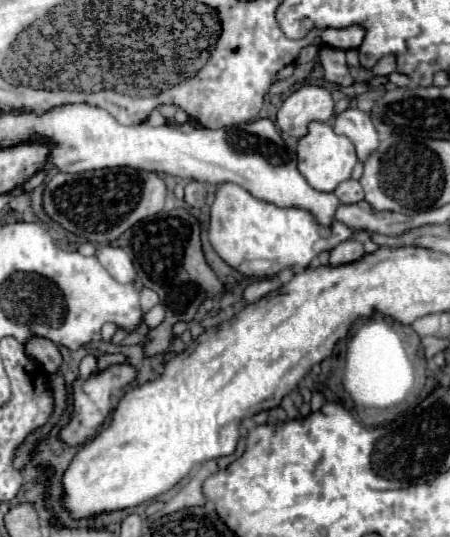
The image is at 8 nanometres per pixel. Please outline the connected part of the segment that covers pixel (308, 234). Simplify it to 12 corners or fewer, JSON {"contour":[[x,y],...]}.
{"contour":[[217,187],[209,241],[255,279],[353,239],[341,221]]}

